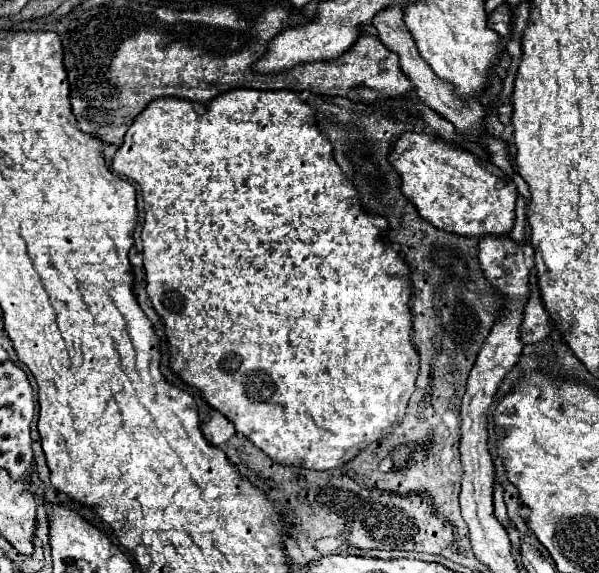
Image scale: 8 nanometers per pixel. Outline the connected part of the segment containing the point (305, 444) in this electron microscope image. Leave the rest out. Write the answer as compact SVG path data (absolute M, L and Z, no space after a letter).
M238 88L238 90L230 90L226 94L216 96L216 100L206 104L196 104L196 102L188 102L188 100L178 100L178 98L160 98L160 100L152 100L148 108L144 108L142 114L138 114L136 122L128 128L122 146L118 148L118 152L112 158L112 168L118 174L124 174L132 180L136 180L142 188L142 196L144 196L144 208L146 208L146 222L142 228L142 242L144 242L144 272L146 272L146 292L152 300L154 310L162 316L164 324L166 324L166 338L168 338L168 352L170 352L170 368L182 378L182 382L198 388L204 398L208 400L208 404L218 410L220 414L224 414L234 426L238 434L244 434L250 442L254 442L264 454L268 454L274 462L278 464L290 464L290 466L300 466L300 468L312 468L312 470L332 470L338 468L342 464L346 464L348 460L352 460L356 454L360 454L368 444L386 438L388 432L392 428L396 428L404 414L406 414L406 406L410 402L410 396L414 392L414 382L418 376L418 368L420 368L420 358L418 352L414 350L412 342L410 342L410 326L412 326L412 314L408 308L410 302L410 292L412 292L412 282L410 282L410 270L408 266L400 260L400 256L392 250L392 246L386 242L386 228L388 222L382 216L372 216L366 214L360 206L358 200L358 192L354 190L354 186L346 180L346 176L342 174L340 166L336 164L334 156L332 156L332 144L320 134L320 130L316 128L316 120L314 120L314 110L304 104L294 92L290 90L272 90L272 92L264 92L264 90L246 90L246 88Z

